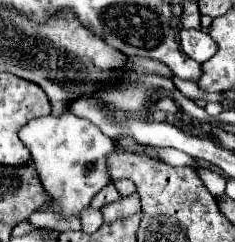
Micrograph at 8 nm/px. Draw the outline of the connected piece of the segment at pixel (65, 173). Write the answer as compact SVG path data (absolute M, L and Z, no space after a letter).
M65 113L61 117L47 115L47 119L33 119L33 123L25 125L21 131L21 141L33 155L33 165L43 183L43 189L49 195L49 205L61 217L79 217L83 209L87 209L93 197L113 183L107 167L109 155L115 151L115 141L109 139L89 123L73 113Z

